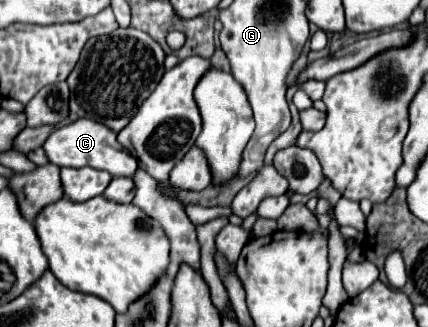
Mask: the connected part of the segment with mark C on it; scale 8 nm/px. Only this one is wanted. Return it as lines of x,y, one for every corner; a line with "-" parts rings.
80,118
68,126
60,126
56,128
56,132
52,132
48,136
48,140
44,142
44,152
48,156
48,160
56,166
68,166
68,168
80,168
80,166
92,166
96,170
106,170
112,176
134,176
138,162
132,154
124,152
124,148
120,146
120,142
116,140
116,132
112,132
108,126
96,122
96,120
88,120
88,118

